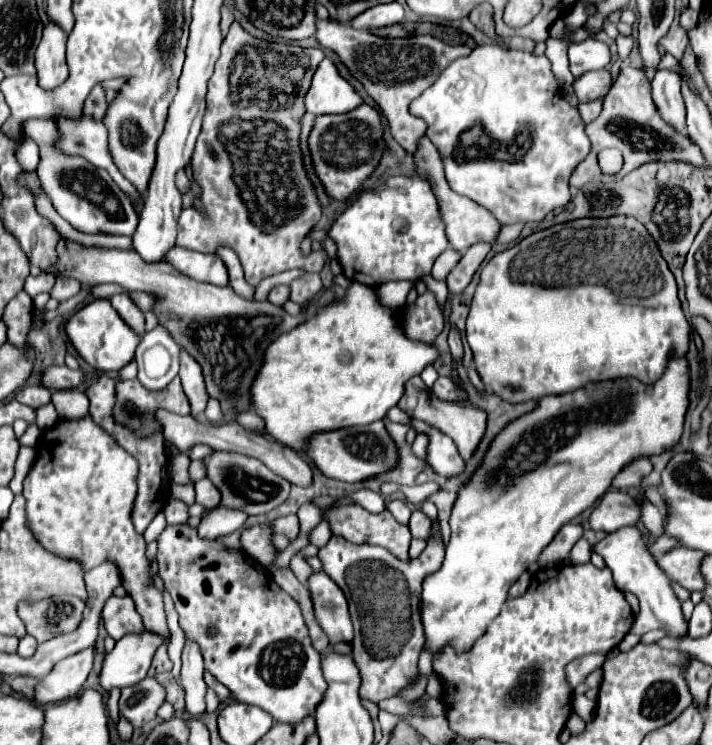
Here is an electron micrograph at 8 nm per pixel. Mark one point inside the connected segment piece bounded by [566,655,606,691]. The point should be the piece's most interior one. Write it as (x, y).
(576, 672)

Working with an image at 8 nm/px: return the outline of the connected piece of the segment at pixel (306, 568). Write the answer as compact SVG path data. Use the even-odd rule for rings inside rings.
M294 557L294 559L290 561L290 569L292 569L292 573L296 575L296 579L300 579L302 583L306 583L308 575L312 573L310 565L308 565L308 563L306 563L302 557Z

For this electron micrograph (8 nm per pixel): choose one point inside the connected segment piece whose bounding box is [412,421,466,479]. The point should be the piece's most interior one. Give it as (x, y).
(443, 457)

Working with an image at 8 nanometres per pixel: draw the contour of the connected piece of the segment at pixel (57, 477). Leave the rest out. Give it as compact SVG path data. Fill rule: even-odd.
M90 415L78 421L58 421L50 431L46 429L38 443L38 457L24 479L24 497L26 497L26 515L28 525L36 533L36 539L52 553L64 559L78 559L84 571L104 563L114 561L120 567L122 585L128 595L134 597L136 609L142 615L144 627L150 633L156 633L170 641L170 629L166 625L166 613L162 603L162 593L156 587L150 587L150 563L144 555L146 543L140 533L134 531L130 511L136 497L136 459L130 457L108 433L104 433Z

